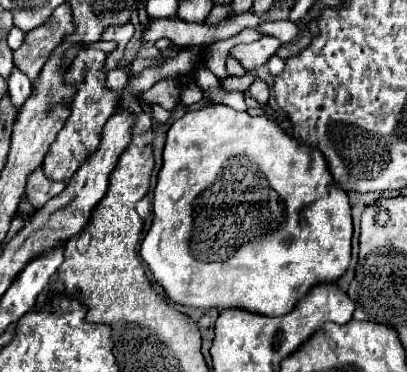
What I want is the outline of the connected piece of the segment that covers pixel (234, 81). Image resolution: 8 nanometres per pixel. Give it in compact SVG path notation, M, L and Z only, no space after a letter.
M249 71L245 73L245 76L241 76L241 78L229 78L227 76L227 78L219 78L219 82L221 82L221 88L225 92L235 92L235 90L245 92L247 84L251 84L255 78L257 78L257 72Z

